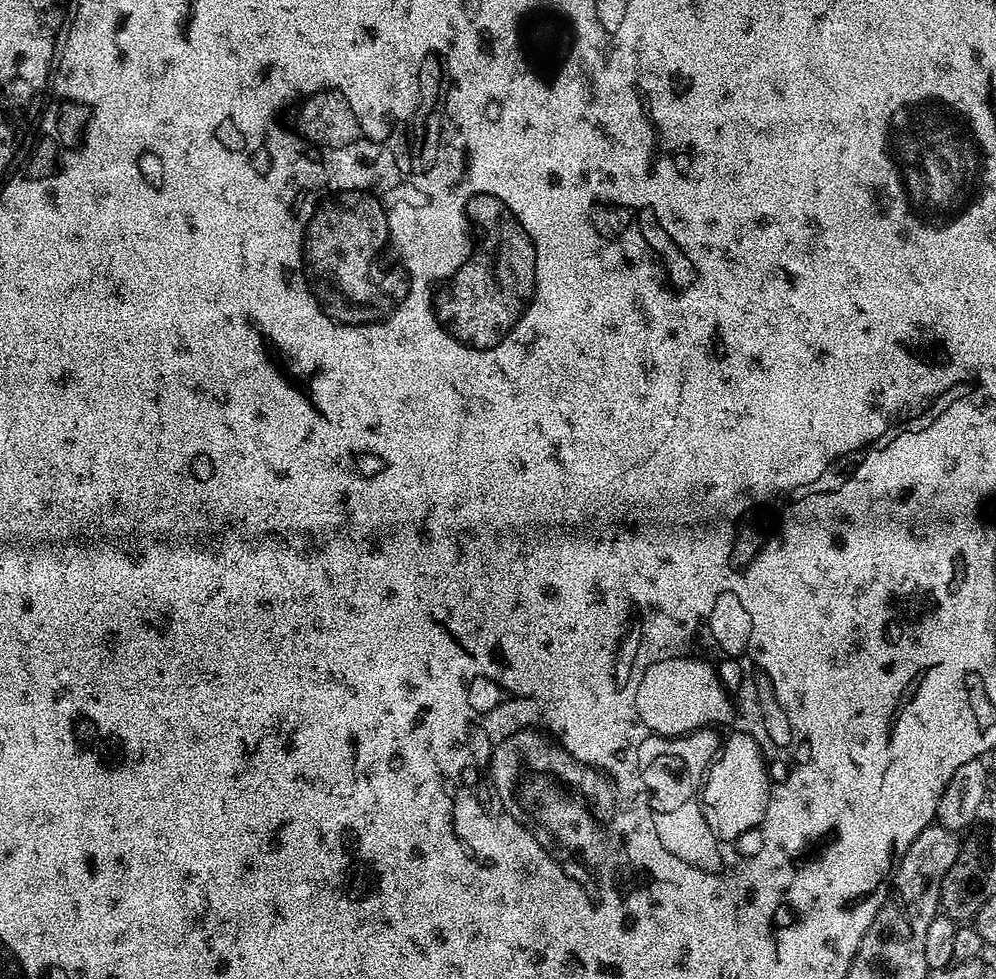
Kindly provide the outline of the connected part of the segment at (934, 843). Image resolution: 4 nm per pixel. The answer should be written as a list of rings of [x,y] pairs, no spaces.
[[[933,822],[924,827],[921,834],[914,838],[904,853],[901,853],[897,861],[892,886],[898,900],[894,900],[892,906],[900,909],[910,922],[910,933],[916,944],[925,946],[926,930],[930,928],[933,918],[940,912],[941,884],[949,872],[950,866],[960,853],[961,839],[953,829]]]

